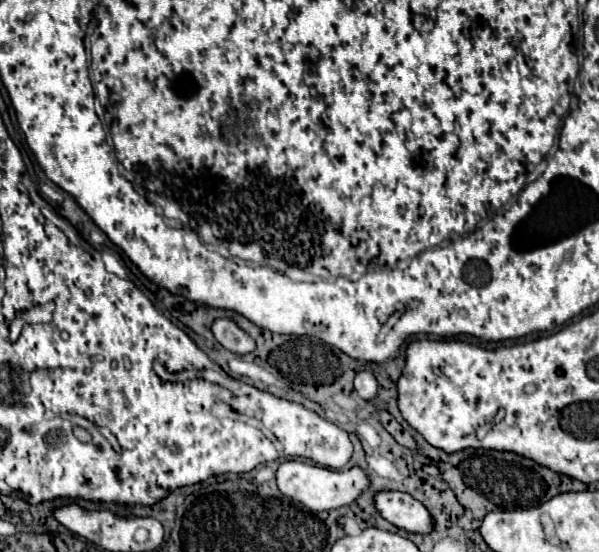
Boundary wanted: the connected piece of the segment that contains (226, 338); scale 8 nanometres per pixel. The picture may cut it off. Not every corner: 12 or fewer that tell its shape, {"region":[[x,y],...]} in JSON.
{"region":[[216,319],[212,333],[232,353],[256,349],[254,339],[232,319]]}

